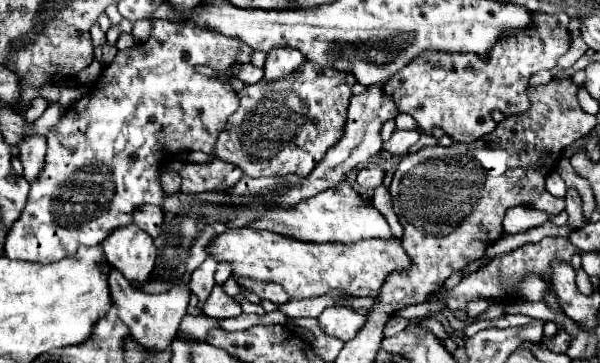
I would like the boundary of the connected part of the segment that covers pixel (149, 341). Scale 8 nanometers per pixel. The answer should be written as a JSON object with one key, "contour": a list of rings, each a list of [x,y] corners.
{"contour":[[[111,269],[109,287],[111,287],[113,303],[119,309],[121,321],[125,321],[125,325],[131,329],[131,335],[135,337],[137,343],[141,343],[145,347],[167,347],[173,341],[173,337],[179,329],[179,323],[187,311],[185,307],[189,305],[189,299],[191,299],[189,285],[175,285],[173,289],[169,289],[161,295],[149,295],[137,287],[133,287],[129,281],[125,281],[125,277],[121,277],[121,273],[117,273],[117,269]]]}

